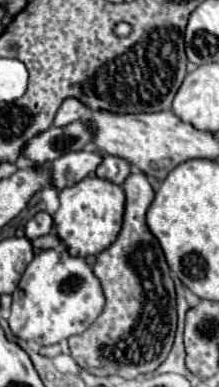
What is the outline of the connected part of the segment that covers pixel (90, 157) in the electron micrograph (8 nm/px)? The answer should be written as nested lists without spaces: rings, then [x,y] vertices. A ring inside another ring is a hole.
[[[73,151],[73,153],[61,155],[51,165],[55,187],[59,191],[65,187],[73,187],[81,179],[85,179],[89,173],[93,173],[101,161],[103,157],[91,151]]]

